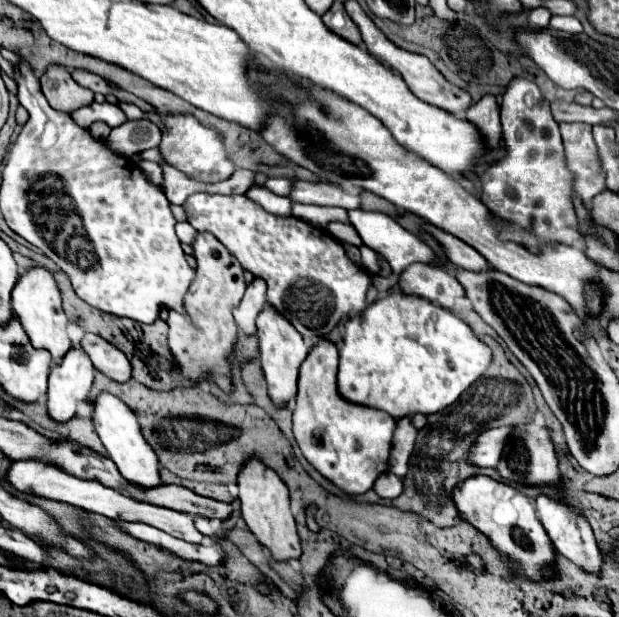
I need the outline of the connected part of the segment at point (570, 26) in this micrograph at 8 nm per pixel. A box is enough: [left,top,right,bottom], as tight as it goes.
[550,16,583,34]

